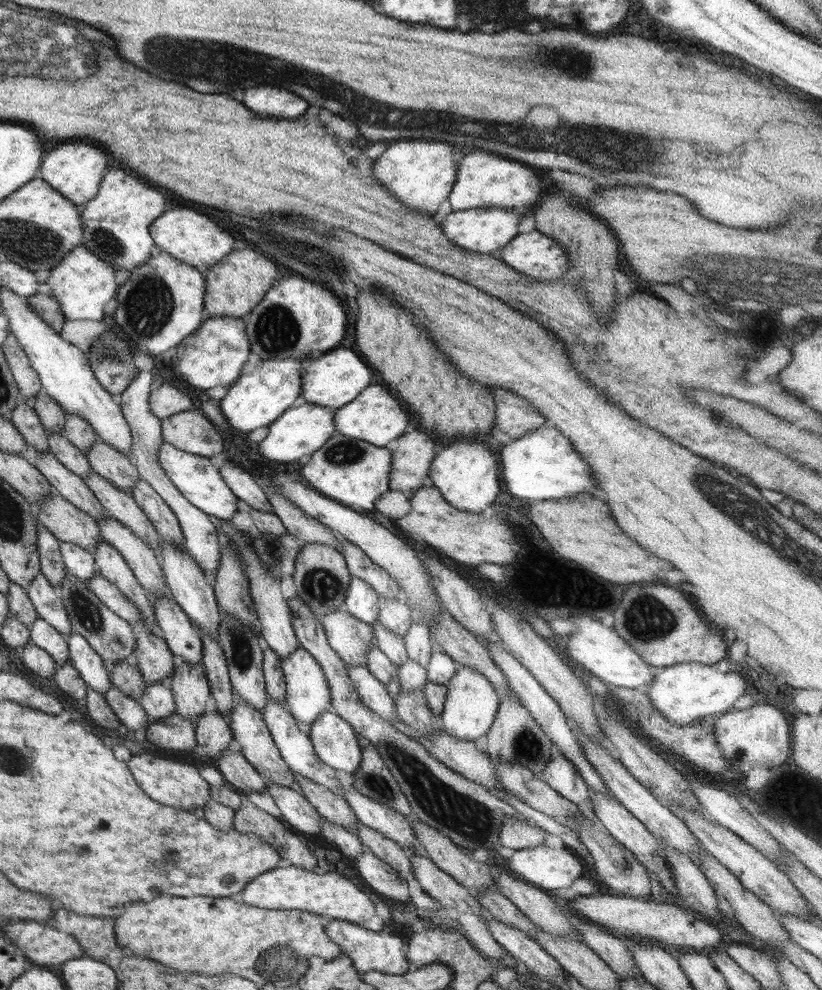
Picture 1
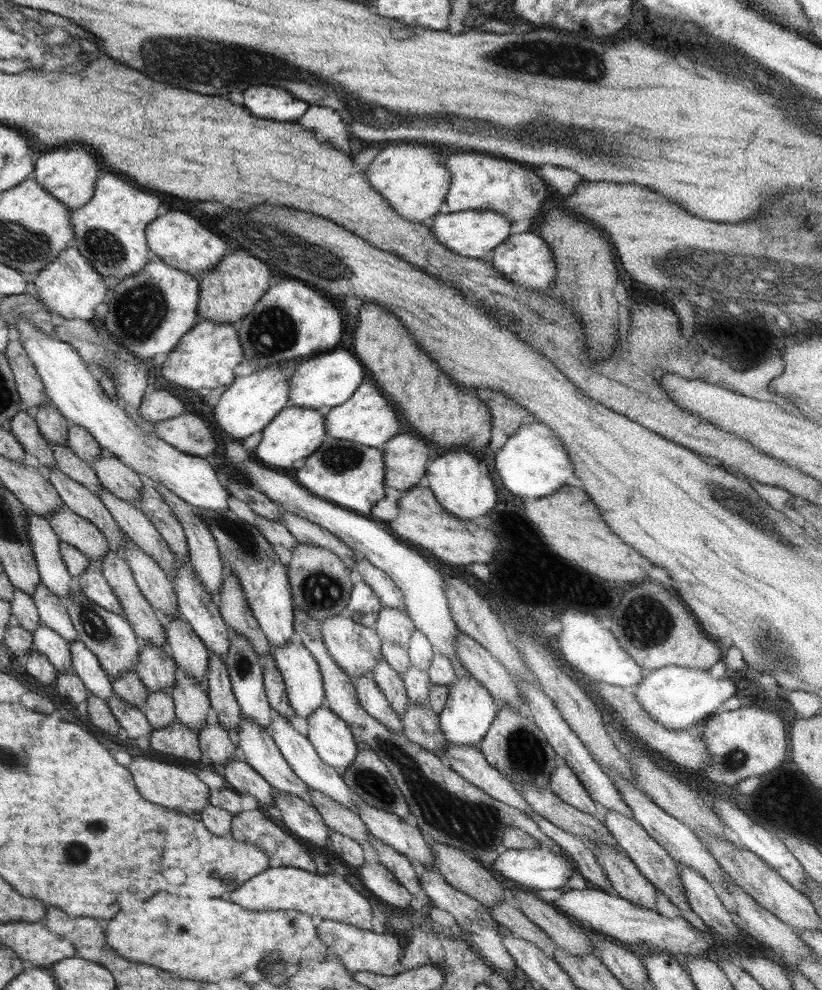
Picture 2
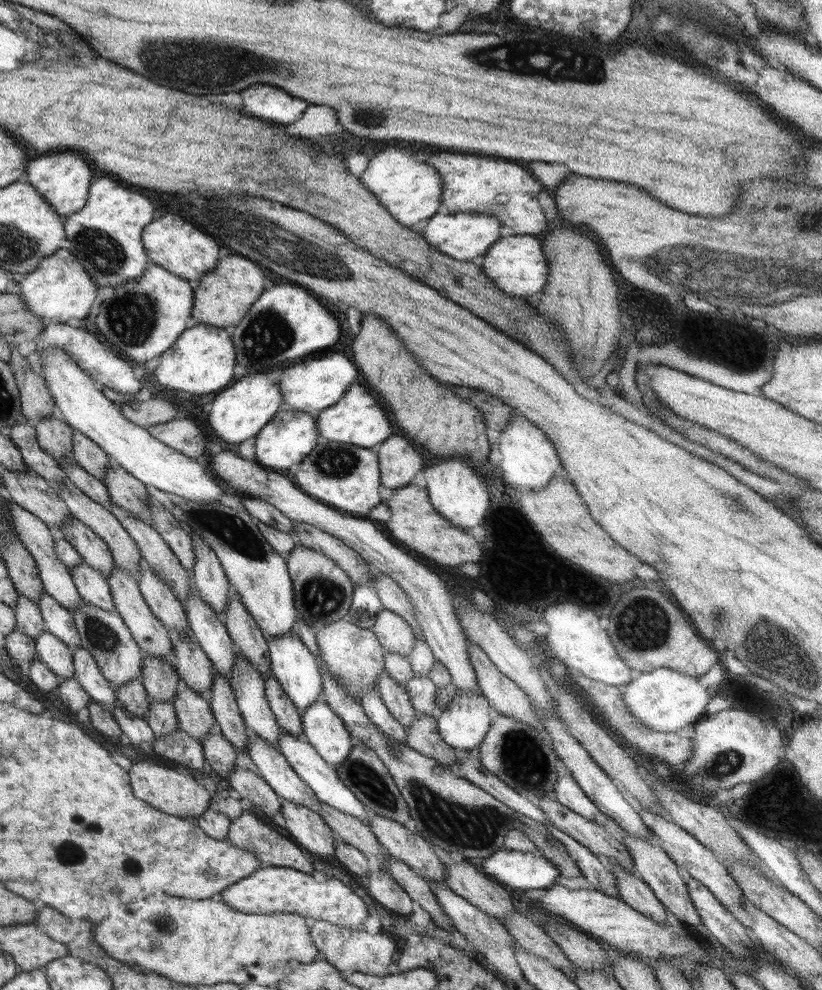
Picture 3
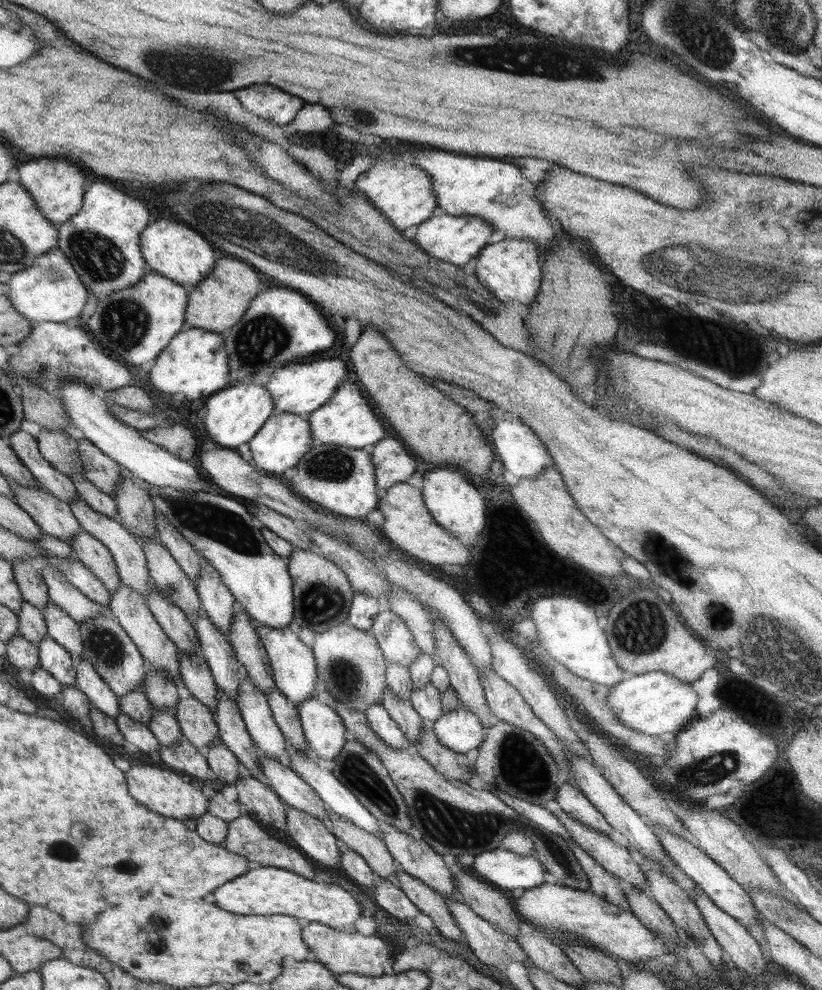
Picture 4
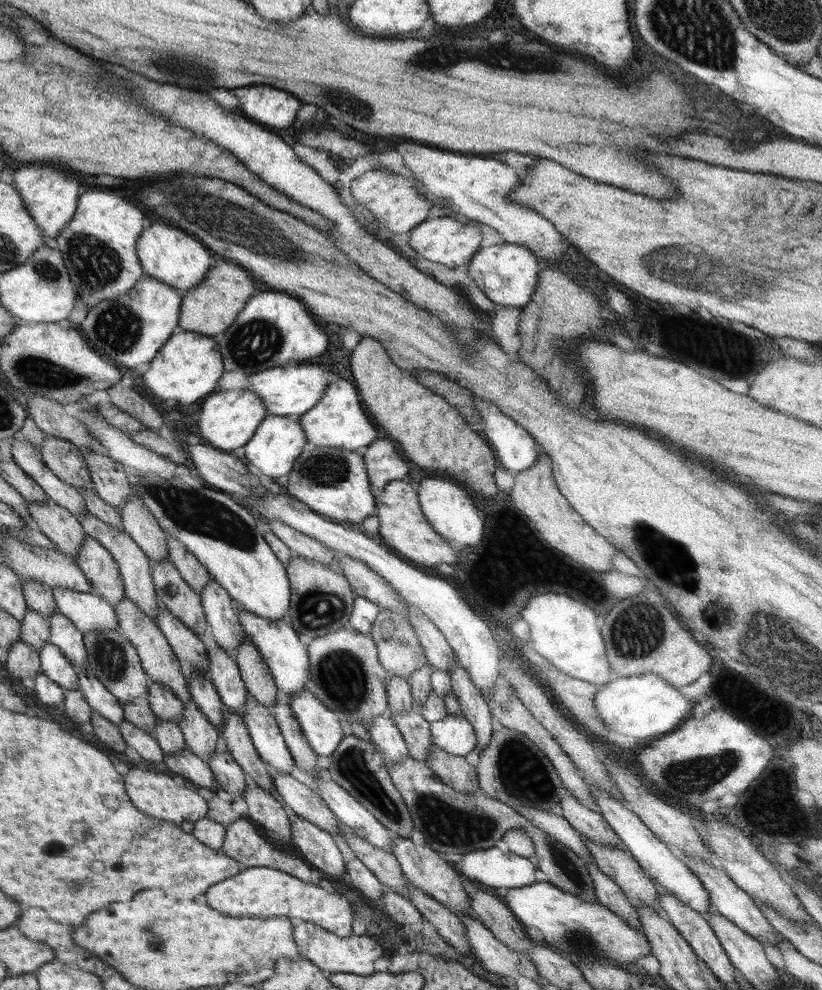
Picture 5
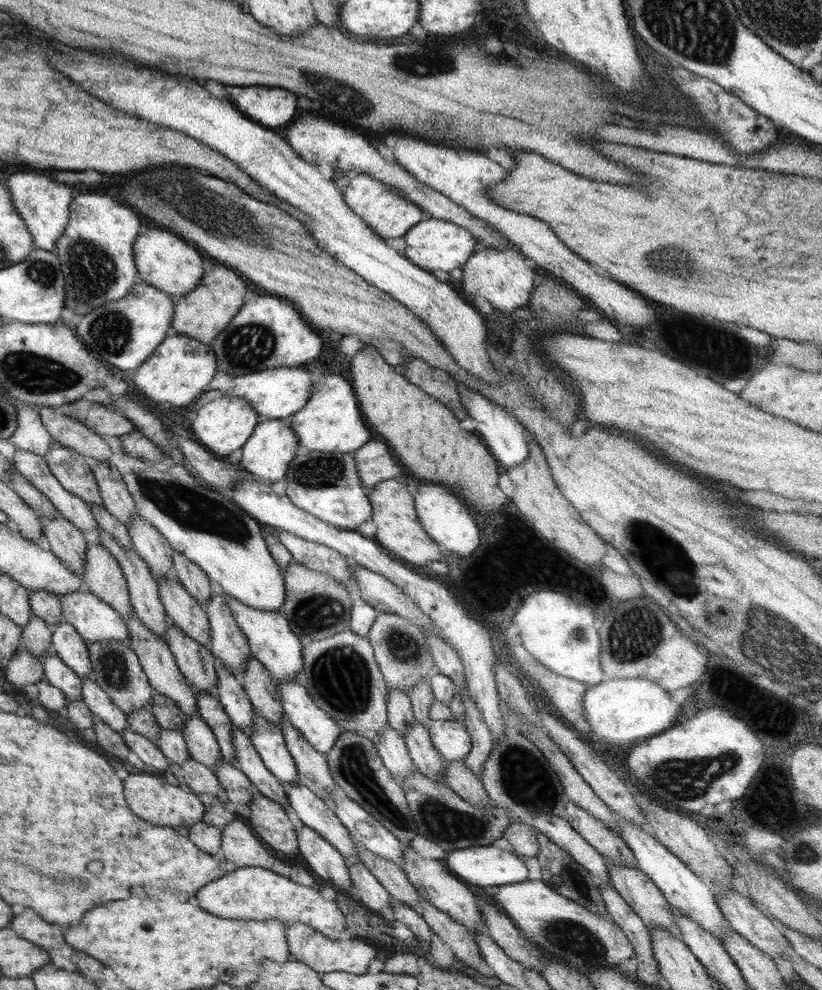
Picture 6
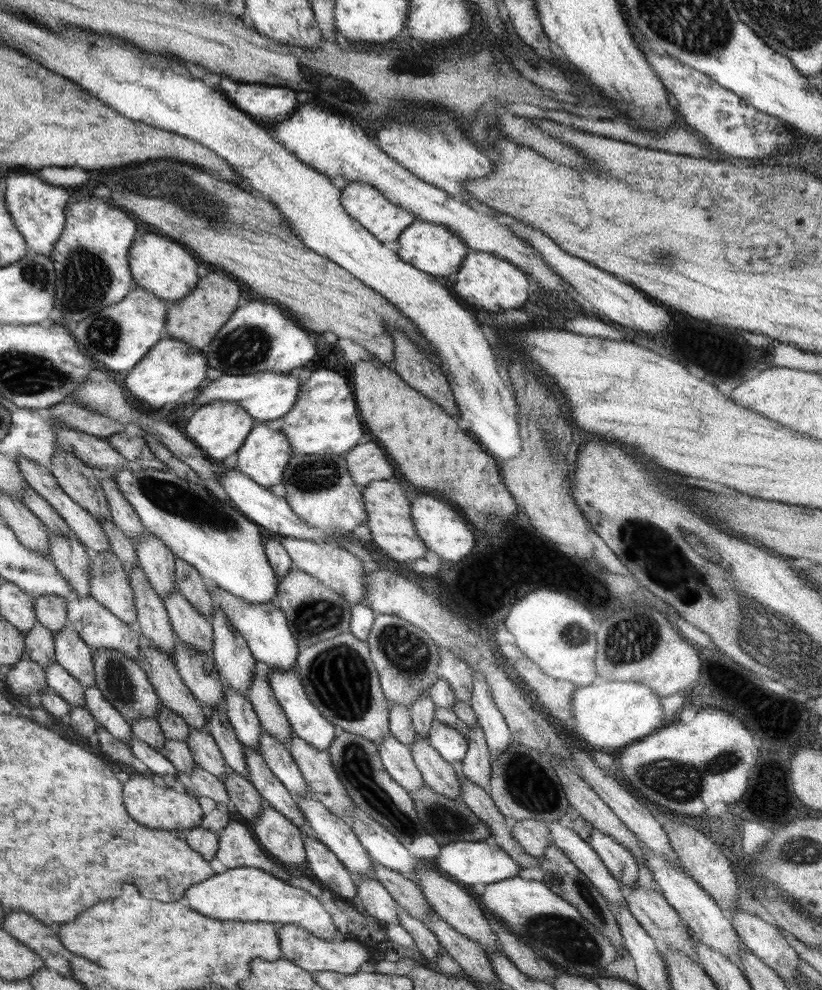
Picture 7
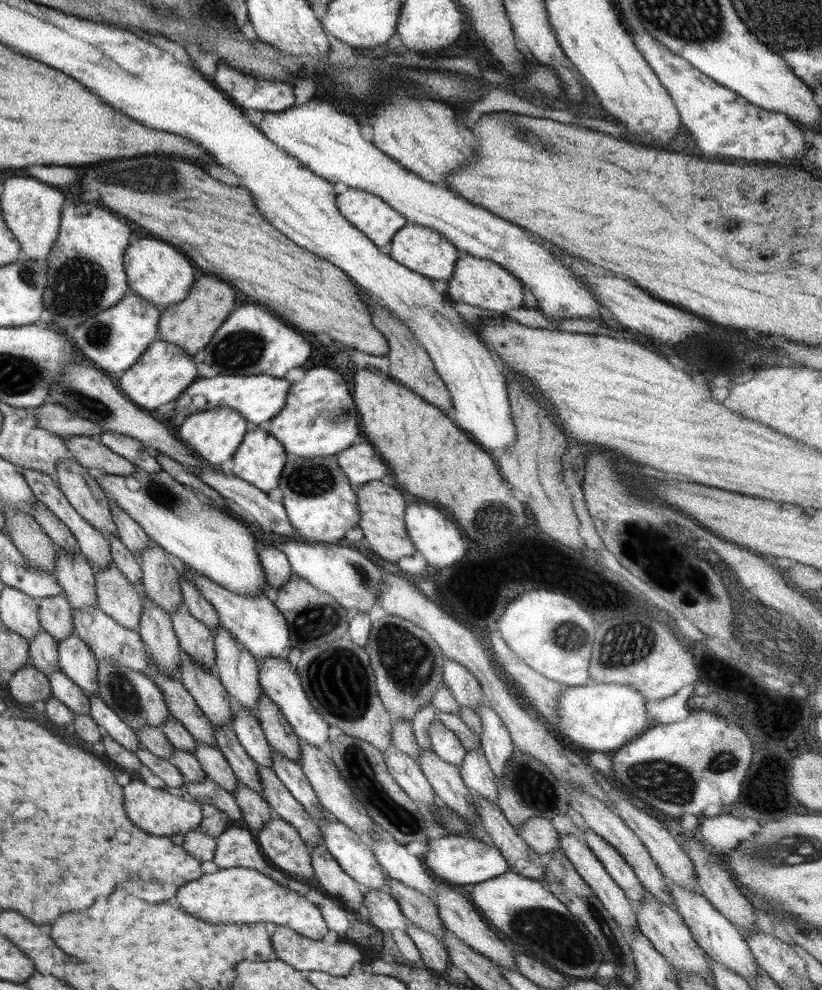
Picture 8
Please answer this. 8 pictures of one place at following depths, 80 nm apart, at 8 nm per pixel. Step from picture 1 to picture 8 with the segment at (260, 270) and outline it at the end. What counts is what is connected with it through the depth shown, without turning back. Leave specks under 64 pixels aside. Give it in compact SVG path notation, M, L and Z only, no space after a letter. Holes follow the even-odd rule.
M204 274L203 278L194 281L184 300L162 309L157 324L157 339L175 344L193 357L212 340L220 325L228 318L228 314L234 310L234 306L236 306L234 287L216 276Z

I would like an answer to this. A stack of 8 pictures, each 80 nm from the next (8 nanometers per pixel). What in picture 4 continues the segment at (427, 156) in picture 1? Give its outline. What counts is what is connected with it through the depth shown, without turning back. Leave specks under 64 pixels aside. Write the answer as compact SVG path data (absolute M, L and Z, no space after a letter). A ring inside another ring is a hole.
M402 152L394 155L394 161L378 160L372 168L363 172L353 186L377 208L390 222L403 232L410 226L419 226L437 213L438 203L432 190L432 179Z

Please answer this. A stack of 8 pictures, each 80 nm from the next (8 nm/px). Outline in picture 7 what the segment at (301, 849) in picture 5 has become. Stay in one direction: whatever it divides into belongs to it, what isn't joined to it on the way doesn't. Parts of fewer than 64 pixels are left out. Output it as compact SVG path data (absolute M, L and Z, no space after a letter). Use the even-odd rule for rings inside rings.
M311 833L304 834L303 843L309 875L339 898L353 902L357 895L357 884L351 872L348 872L336 855Z

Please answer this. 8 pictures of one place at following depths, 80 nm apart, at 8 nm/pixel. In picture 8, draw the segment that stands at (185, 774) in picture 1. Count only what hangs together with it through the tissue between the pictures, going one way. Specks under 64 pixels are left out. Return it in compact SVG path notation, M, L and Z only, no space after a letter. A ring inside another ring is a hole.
M143 779L130 781L124 786L124 804L130 819L152 836L185 835L187 832L197 830L203 819L201 807L194 800L183 793L150 787Z

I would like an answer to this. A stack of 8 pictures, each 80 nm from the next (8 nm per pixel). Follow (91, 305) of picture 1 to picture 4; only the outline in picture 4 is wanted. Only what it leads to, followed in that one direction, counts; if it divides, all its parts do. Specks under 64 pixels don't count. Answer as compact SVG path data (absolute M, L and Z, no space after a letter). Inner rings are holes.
M52 248L51 251L46 251L46 254L38 256L35 263L28 267L24 271L15 272L10 280L6 282L8 285L7 297L10 299L12 306L17 309L17 311L25 316L30 321L46 321L46 322L57 322L64 323L71 318L78 318L86 300L88 300L88 288L86 284L80 279L78 271L74 267L72 260L63 250Z

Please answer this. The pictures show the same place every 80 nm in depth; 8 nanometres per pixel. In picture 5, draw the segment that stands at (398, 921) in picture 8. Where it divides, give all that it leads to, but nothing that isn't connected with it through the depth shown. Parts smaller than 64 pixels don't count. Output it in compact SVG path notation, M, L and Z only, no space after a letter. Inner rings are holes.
M358 857L348 860L345 867L345 874L354 888L366 899L374 900L379 905L387 886Z

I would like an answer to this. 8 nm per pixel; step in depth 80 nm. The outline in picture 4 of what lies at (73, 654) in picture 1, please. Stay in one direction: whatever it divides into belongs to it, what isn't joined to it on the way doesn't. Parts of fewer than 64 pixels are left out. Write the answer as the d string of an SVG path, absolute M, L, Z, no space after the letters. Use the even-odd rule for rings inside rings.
M85 658L76 663L75 687L81 690L90 701L92 707L110 718L116 718L120 713L119 696L116 696L102 677L94 670Z

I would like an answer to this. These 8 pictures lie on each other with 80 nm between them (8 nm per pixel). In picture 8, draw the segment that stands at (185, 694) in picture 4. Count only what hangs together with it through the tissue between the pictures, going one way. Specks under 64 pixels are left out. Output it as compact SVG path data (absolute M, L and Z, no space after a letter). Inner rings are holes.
M197 741L194 754L207 778L211 778L220 788L227 790L234 796L239 782L220 749Z

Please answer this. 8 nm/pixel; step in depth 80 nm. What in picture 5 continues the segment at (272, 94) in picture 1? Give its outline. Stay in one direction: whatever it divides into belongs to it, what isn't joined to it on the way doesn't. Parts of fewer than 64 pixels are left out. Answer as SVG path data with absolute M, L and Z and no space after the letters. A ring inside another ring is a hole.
M272 86L234 88L231 93L240 101L244 117L276 130L294 125L296 112L302 106L298 98Z

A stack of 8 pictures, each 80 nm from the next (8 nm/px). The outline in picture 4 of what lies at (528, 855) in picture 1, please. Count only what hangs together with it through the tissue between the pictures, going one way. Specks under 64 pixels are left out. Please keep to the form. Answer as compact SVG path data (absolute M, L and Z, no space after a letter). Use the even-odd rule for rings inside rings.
M500 848L477 854L468 869L507 893L540 886L544 883L542 876L547 872L538 859Z

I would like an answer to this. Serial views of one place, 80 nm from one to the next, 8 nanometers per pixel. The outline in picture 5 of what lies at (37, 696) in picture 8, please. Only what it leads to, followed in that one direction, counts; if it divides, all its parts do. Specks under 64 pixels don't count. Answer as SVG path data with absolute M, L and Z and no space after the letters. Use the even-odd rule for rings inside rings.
M18 640L8 650L6 666L8 672L17 680L38 676L41 673L39 651Z

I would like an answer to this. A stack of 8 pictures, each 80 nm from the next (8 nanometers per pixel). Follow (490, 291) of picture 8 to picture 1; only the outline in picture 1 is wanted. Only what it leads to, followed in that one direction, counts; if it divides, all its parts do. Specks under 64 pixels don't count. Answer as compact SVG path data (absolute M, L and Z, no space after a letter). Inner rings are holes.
M537 230L516 235L497 255L504 264L533 280L555 280L569 270L564 247Z

